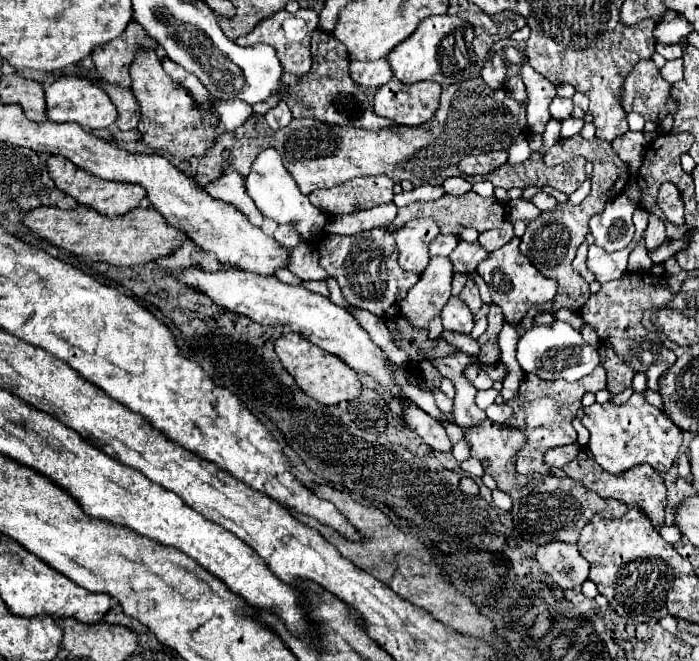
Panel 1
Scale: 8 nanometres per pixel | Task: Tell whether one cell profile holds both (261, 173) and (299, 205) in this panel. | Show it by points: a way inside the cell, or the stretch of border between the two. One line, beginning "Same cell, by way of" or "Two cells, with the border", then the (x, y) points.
Same cell, by way of (277, 184)

